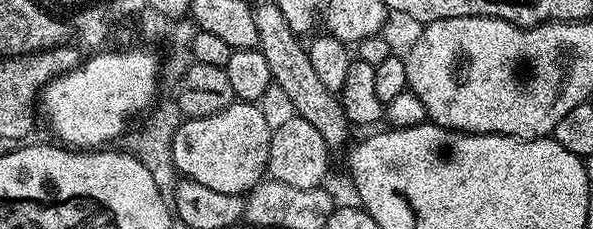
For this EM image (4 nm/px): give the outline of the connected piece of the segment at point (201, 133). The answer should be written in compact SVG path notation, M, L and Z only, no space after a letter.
M231 102L224 110L207 116L191 116L174 128L171 138L171 162L179 177L200 182L208 190L220 190L220 194L246 194L263 179L266 172L266 155L270 149L272 124L254 102Z

